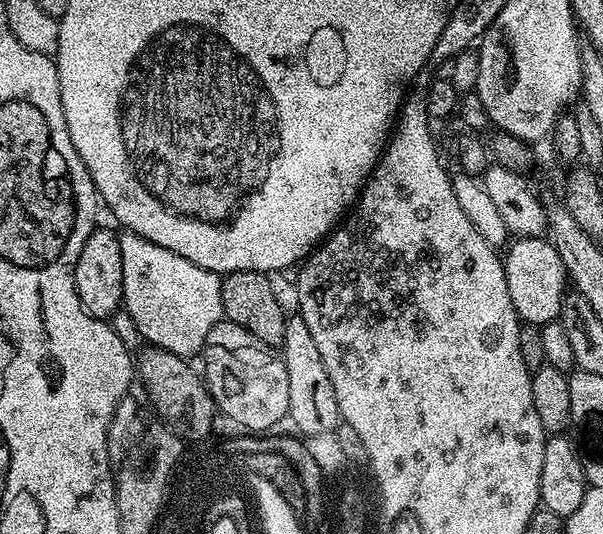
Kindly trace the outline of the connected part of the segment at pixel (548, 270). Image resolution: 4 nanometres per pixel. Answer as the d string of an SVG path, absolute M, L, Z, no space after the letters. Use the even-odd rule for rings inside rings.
M541 236L514 239L504 249L503 263L507 290L518 317L529 326L554 323L561 315L561 304L567 295L567 277L563 259L551 241Z

